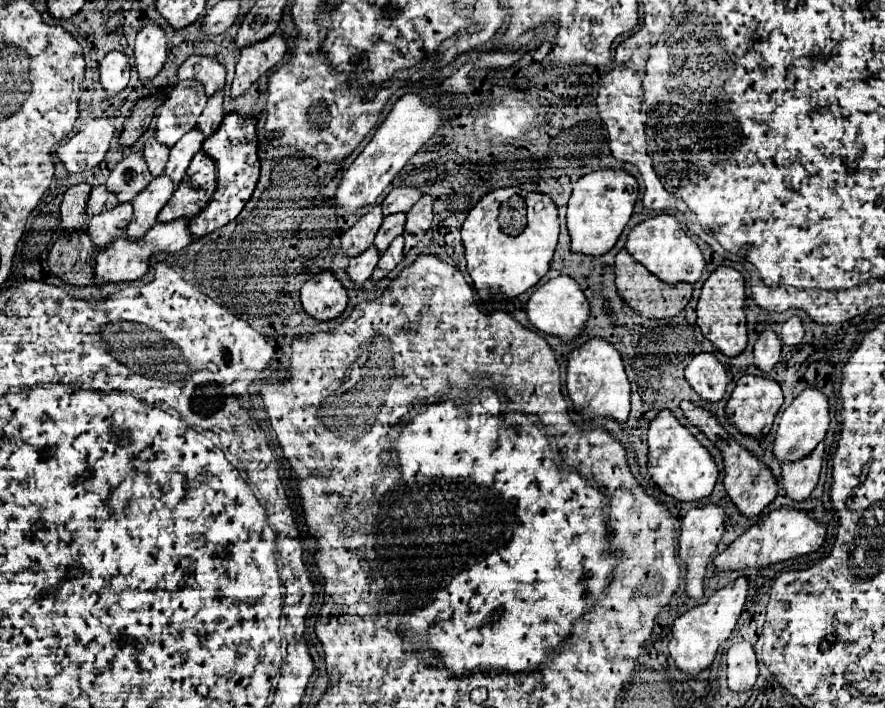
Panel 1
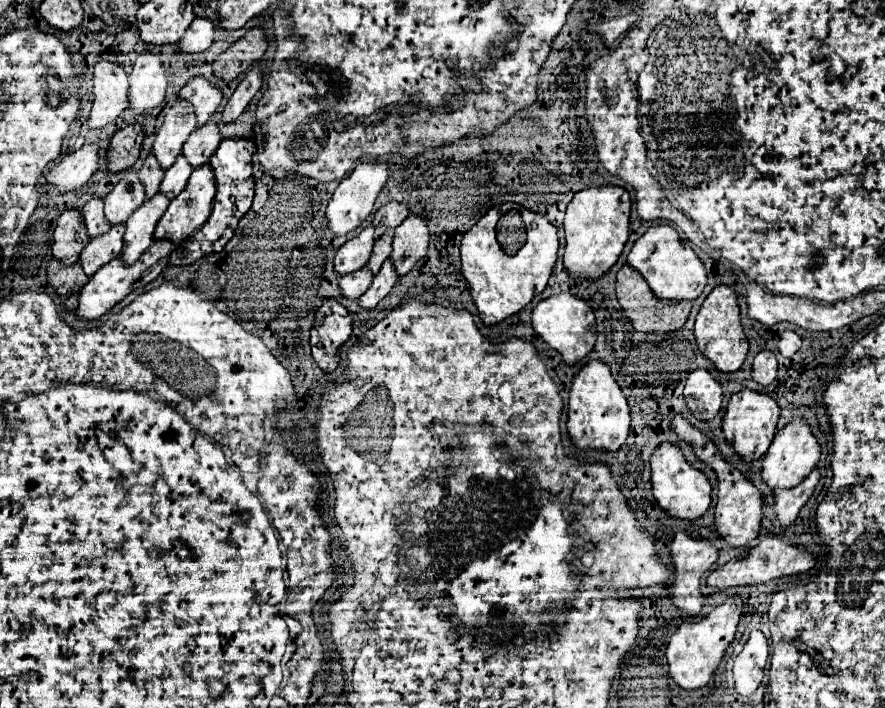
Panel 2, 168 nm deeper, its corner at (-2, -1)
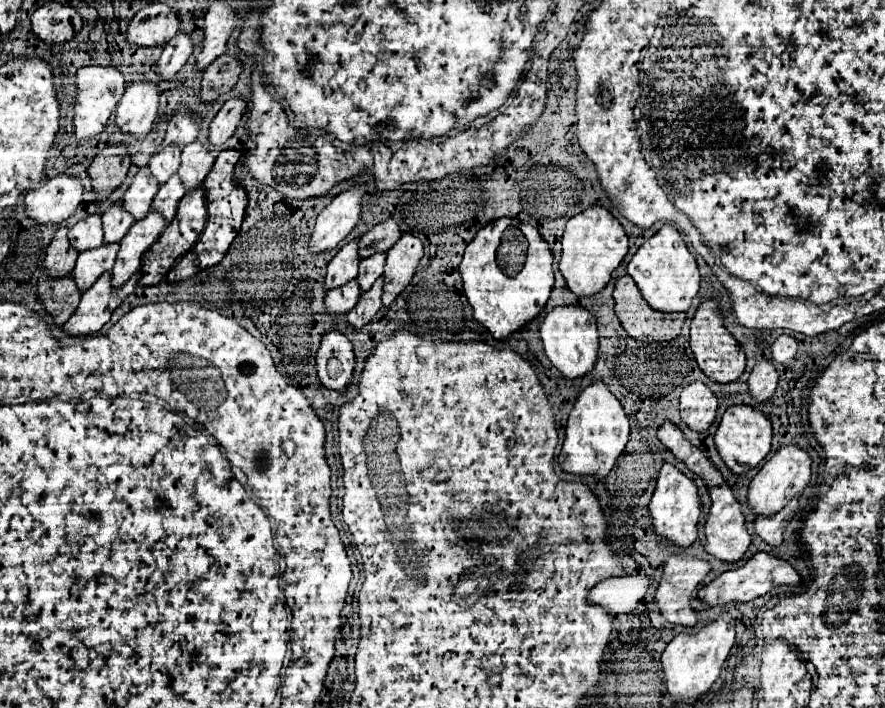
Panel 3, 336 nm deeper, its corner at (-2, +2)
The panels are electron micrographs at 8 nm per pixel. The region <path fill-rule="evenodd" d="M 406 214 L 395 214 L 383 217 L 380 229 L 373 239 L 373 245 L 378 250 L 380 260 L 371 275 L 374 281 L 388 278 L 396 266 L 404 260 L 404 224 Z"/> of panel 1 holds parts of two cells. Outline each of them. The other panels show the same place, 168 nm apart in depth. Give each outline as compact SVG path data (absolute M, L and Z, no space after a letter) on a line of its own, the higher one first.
M395 214L383 217L380 229L373 239L373 245L378 250L379 256L384 254L395 237L404 234L406 214Z
M400 235L399 237L395 237L394 241L390 243L388 250L380 256L380 260L371 275L371 279L380 281L380 279L382 280L385 277L388 278L388 274L404 260L406 253L403 248L404 236Z

